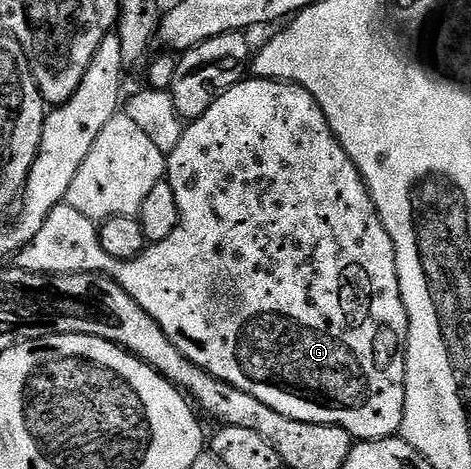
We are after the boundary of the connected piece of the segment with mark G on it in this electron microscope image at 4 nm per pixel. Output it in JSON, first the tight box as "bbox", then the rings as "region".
{"bbox":[16,76,409,442],"region":[[[256,76],[246,77],[231,88],[227,88],[227,92],[220,94],[211,104],[211,108],[207,108],[207,112],[203,112],[203,116],[199,116],[194,122],[188,123],[182,129],[179,144],[167,156],[167,181],[171,184],[171,188],[175,192],[175,200],[179,204],[177,227],[175,232],[171,232],[171,236],[167,236],[167,240],[146,245],[145,250],[139,257],[120,262],[111,256],[107,256],[107,252],[103,252],[103,248],[99,244],[98,227],[92,220],[87,216],[83,216],[83,212],[75,212],[75,208],[62,204],[56,206],[50,212],[43,224],[43,228],[39,228],[39,232],[35,232],[32,240],[26,242],[20,254],[16,255],[16,265],[22,270],[35,272],[36,274],[103,274],[107,278],[113,278],[123,288],[123,292],[127,292],[127,296],[131,296],[131,300],[135,300],[135,304],[139,304],[139,308],[143,308],[143,312],[147,312],[147,316],[151,316],[151,320],[155,320],[155,324],[159,324],[159,328],[163,328],[167,340],[171,340],[171,344],[175,344],[175,348],[179,348],[179,352],[183,352],[183,356],[187,356],[187,360],[191,360],[211,376],[223,380],[228,386],[233,386],[236,390],[242,390],[251,396],[255,396],[255,400],[267,404],[267,408],[279,412],[284,418],[299,420],[300,422],[338,426],[346,430],[354,440],[374,442],[380,438],[394,437],[400,431],[403,412],[405,411],[405,346],[409,343],[409,321],[407,320],[405,305],[401,299],[395,252],[391,244],[391,236],[387,236],[387,228],[383,228],[381,217],[377,214],[375,204],[369,195],[369,189],[367,189],[364,180],[361,178],[361,173],[355,168],[355,164],[349,159],[347,152],[341,147],[337,137],[331,132],[329,121],[325,119],[325,113],[321,111],[316,100],[302,86],[295,86],[291,82],[270,80]]]}

